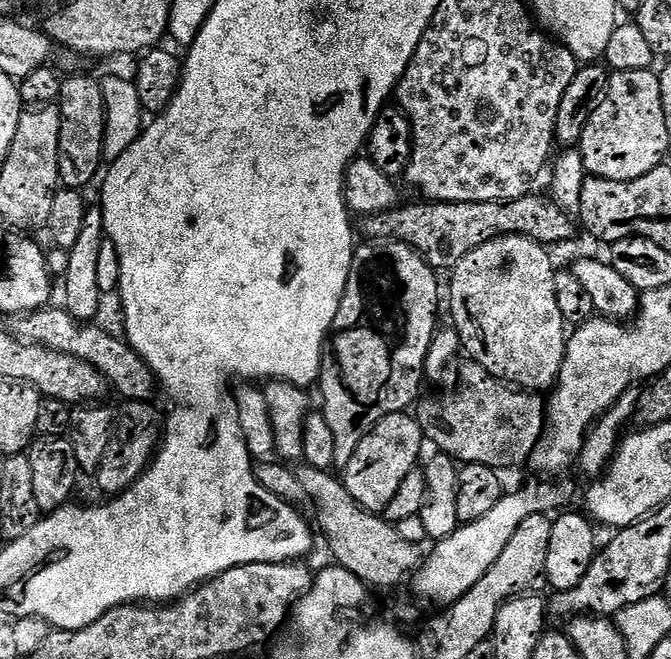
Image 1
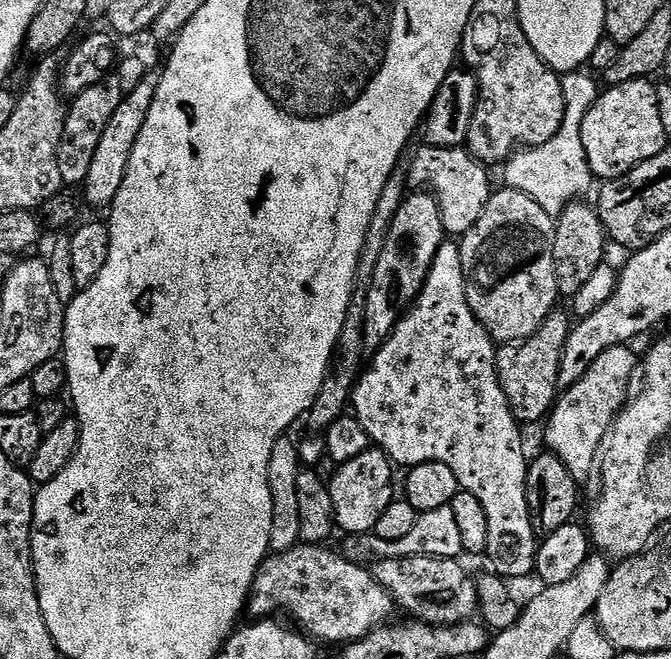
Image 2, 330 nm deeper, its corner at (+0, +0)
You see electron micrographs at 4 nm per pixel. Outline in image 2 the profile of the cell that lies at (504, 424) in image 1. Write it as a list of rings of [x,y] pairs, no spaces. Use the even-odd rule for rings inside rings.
[[[553,310],[549,312],[547,318],[544,319],[544,324],[530,338],[519,341],[514,344],[506,344],[496,349],[496,373],[500,379],[502,390],[508,399],[508,405],[513,414],[521,425],[536,424],[545,419],[556,407],[556,401],[561,395],[560,387],[560,363],[562,362],[562,354],[564,347],[568,341],[568,336],[571,334],[574,327],[573,321],[568,321],[568,316],[561,310]]]

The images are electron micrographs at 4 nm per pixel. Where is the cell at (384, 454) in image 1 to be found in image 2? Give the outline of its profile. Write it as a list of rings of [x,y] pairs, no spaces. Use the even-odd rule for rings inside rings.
[[[370,446],[358,458],[350,458],[350,462],[339,465],[336,473],[330,476],[328,489],[334,502],[337,529],[348,534],[368,534],[375,529],[378,518],[382,518],[386,506],[394,499],[392,493],[392,471],[394,465],[383,450]]]

